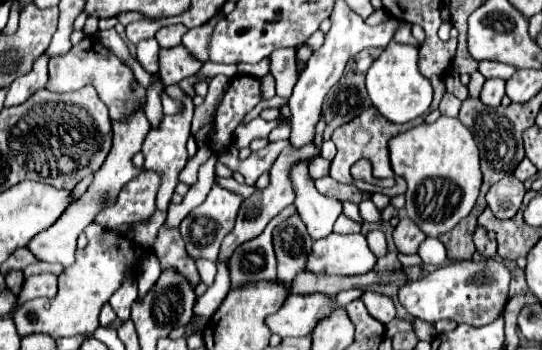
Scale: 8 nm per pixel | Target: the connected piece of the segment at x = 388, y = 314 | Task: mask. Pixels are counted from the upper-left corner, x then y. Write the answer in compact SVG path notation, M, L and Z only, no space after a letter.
M364 291L362 301L364 301L368 313L370 313L374 319L378 319L380 323L384 323L384 325L390 323L390 321L396 317L394 303L392 303L392 299L386 297L386 295L380 295L380 293L376 293L376 291Z

